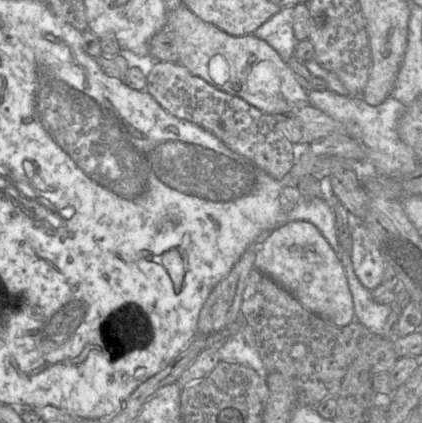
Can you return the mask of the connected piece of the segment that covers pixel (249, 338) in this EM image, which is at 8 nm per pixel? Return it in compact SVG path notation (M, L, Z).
M242 324L238 333L218 350L218 356L220 361L238 363L252 368L266 381L268 371L257 349L253 330L248 324Z

